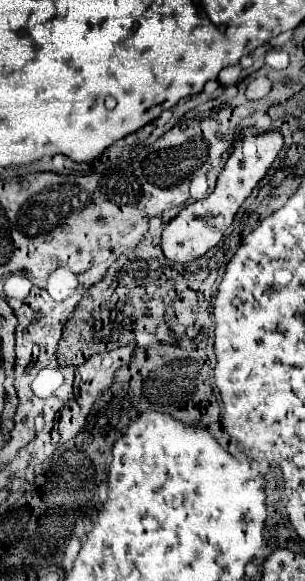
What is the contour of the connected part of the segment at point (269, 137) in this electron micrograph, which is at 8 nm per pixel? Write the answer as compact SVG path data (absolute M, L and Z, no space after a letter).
M279 129L245 135L241 141L237 141L231 157L227 159L221 175L217 179L215 191L209 197L187 205L185 209L179 211L179 215L175 219L171 219L167 223L167 227L163 231L163 241L161 241L161 249L165 253L165 257L169 261L189 263L189 261L195 261L201 255L205 255L209 249L213 249L221 241L223 231L231 225L241 203L251 195L251 191L257 187L257 183L265 177L265 173L269 171L271 163L275 161L277 153L281 149L283 149L283 135Z

